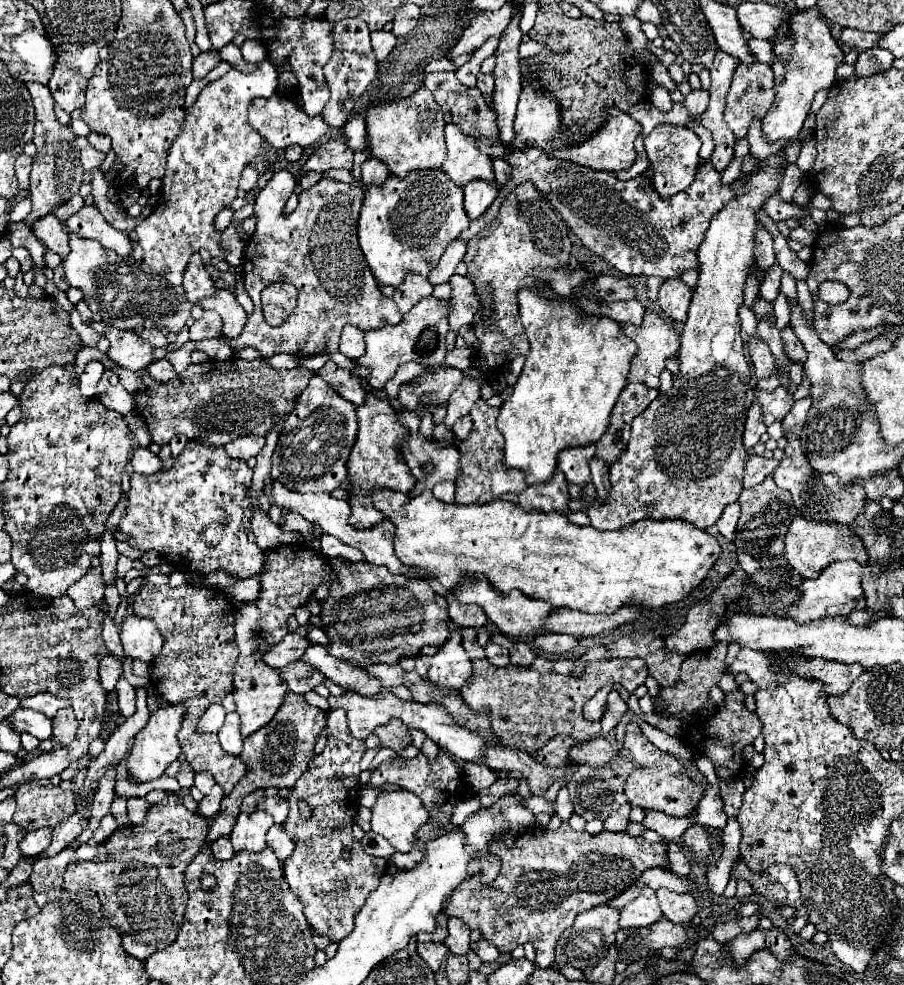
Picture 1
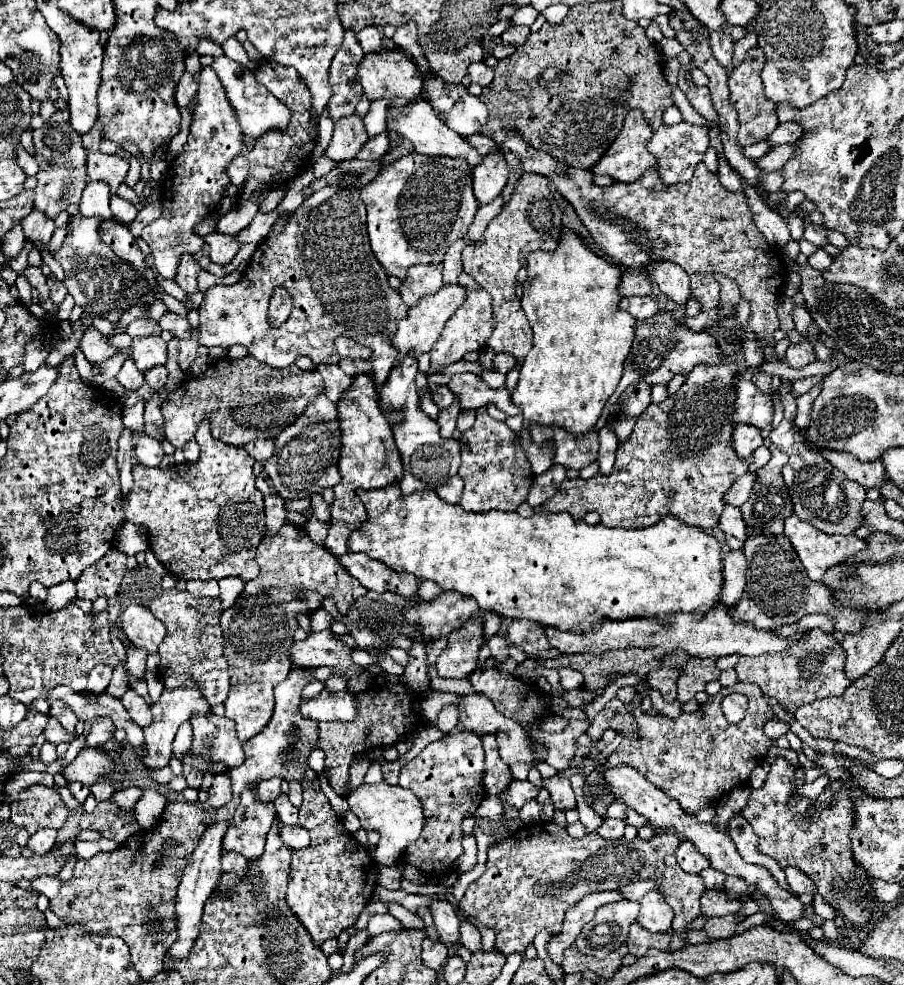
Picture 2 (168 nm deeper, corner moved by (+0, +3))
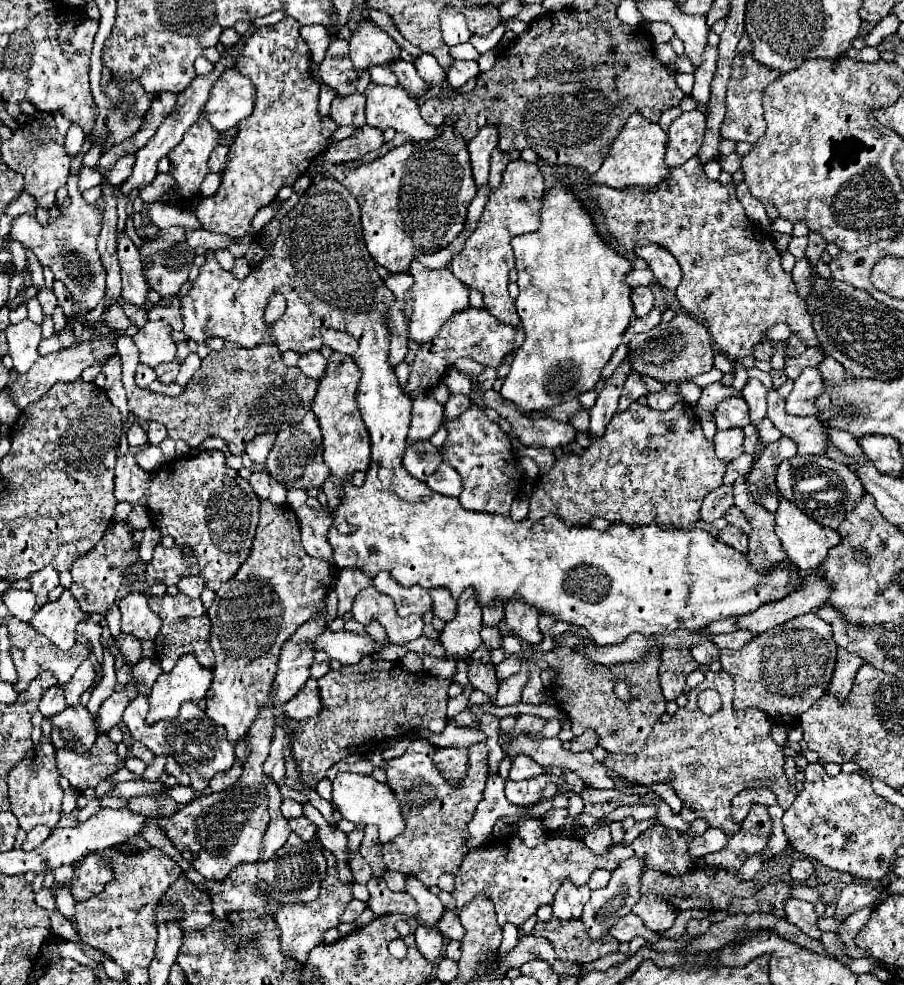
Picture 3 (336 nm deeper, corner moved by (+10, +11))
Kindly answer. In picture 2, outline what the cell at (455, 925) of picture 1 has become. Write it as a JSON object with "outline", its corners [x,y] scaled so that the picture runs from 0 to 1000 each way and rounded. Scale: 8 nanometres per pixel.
{"outline":[[[481,913],[477,919],[477,929],[486,947],[486,955],[492,959],[503,959],[508,957],[508,933],[503,929],[503,923],[497,915],[492,913]]]}

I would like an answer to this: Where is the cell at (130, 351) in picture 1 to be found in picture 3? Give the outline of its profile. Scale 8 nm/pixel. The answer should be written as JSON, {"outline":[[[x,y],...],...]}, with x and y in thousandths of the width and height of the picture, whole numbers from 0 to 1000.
{"outline":[[[165,326],[147,340],[154,352],[154,369],[174,373],[194,362],[194,346],[189,344],[189,332],[183,326]]]}

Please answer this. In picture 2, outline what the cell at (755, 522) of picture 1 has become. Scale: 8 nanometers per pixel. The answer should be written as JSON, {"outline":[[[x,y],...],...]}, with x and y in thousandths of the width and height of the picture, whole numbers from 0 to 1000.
{"outline":[[[853,452],[851,456],[853,456],[855,462],[853,462],[853,466],[851,466],[848,472],[844,472],[842,476],[837,476],[837,486],[835,486],[835,490],[833,490],[831,505],[829,505],[829,509],[820,515],[822,527],[824,527],[824,531],[826,531],[826,541],[864,543],[864,541],[866,541],[866,529],[877,523],[875,505],[873,505],[871,492],[868,492],[866,482],[864,482],[864,474],[871,470],[871,462],[864,460],[857,452]]]}

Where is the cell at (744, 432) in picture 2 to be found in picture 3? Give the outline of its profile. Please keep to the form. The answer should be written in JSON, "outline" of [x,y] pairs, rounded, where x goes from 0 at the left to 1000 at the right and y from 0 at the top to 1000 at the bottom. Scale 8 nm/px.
{"outline":[[[802,436],[802,438],[793,438],[789,444],[791,450],[791,458],[795,466],[815,466],[822,460],[822,436]]]}

